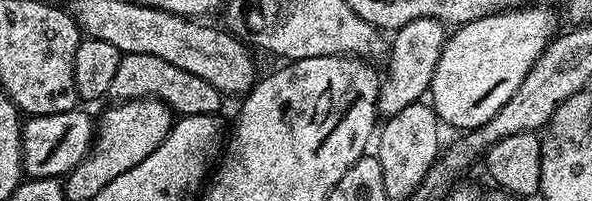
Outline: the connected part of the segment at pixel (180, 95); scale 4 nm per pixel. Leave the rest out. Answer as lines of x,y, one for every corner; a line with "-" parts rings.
151,54
122,55
119,70
115,70
115,78
109,87
109,96
117,102
150,98
162,100
181,116
220,113
223,101
222,93
217,92
211,82
203,82
203,78
187,74
187,70
179,70
179,66
171,66
171,62
163,62
163,58
155,58

